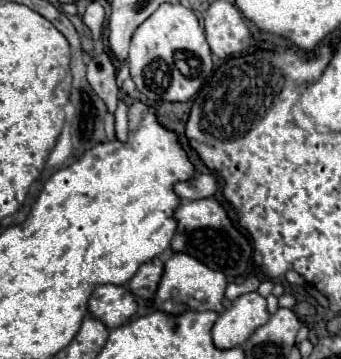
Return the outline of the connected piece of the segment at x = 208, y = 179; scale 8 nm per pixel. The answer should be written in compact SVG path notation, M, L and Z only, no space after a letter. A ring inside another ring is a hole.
M212 173L206 175L196 175L188 181L180 181L174 185L174 191L180 199L184 201L194 201L194 199L204 199L212 197L216 193L216 179Z

